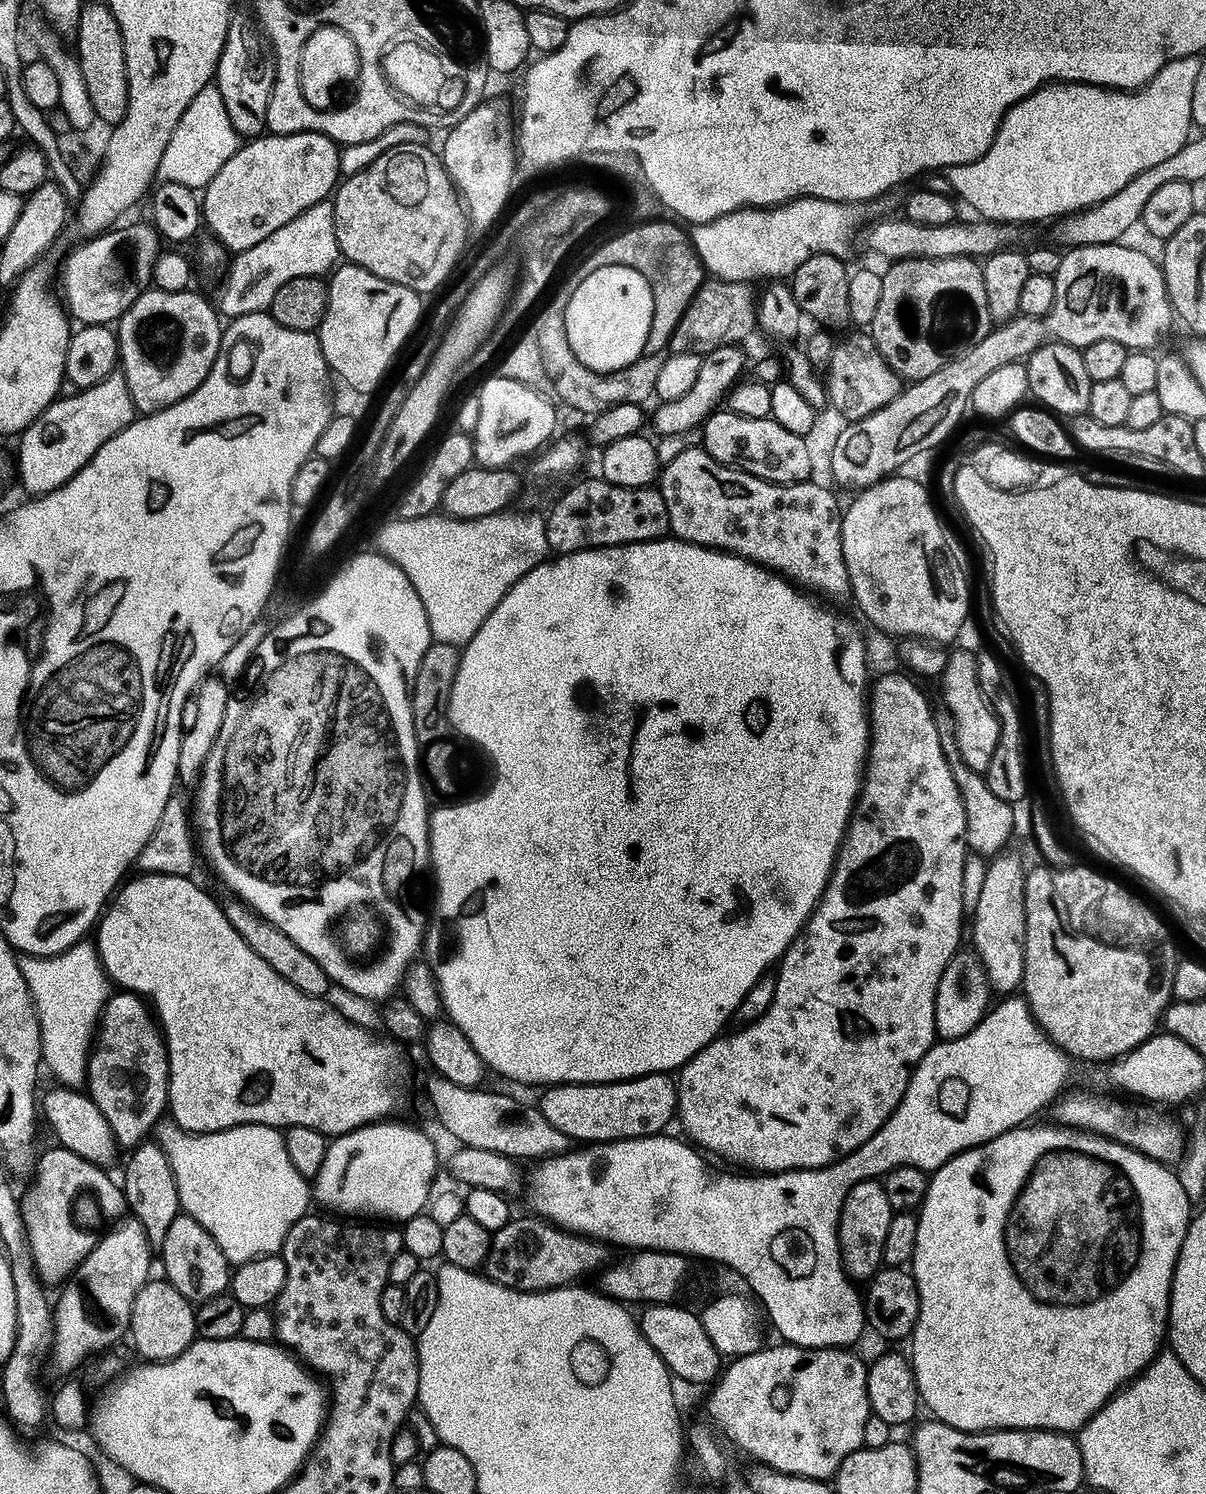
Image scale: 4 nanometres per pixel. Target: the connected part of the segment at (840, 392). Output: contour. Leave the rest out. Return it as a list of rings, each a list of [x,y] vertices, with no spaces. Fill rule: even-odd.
[[[871,335],[848,336],[832,349],[832,357],[826,365],[826,387],[831,411],[845,416],[845,421],[861,420],[880,408],[887,408],[901,395],[902,381],[891,366],[881,358]]]

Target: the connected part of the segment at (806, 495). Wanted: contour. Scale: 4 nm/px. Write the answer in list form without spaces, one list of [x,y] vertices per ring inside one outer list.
[[[700,446],[682,449],[669,464],[667,461],[663,465],[658,477],[675,539],[753,560],[836,605],[852,595],[842,558],[842,504],[830,489],[812,483],[775,484],[719,464]]]

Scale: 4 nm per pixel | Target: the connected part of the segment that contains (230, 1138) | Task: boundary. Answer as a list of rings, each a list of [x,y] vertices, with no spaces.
[[[164,1122],[155,1129],[155,1143],[159,1144],[160,1149],[170,1158],[170,1166],[174,1170],[174,1178],[178,1182],[178,1198],[180,1199],[180,1207],[187,1215],[192,1216],[203,1228],[211,1234],[214,1242],[218,1242],[218,1246],[222,1250],[222,1254],[228,1260],[229,1265],[239,1266],[250,1262],[267,1258],[273,1254],[279,1253],[284,1246],[284,1239],[288,1236],[288,1232],[292,1227],[309,1215],[308,1200],[310,1204],[310,1184],[302,1175],[298,1174],[298,1170],[294,1170],[294,1166],[290,1162],[290,1154],[286,1150],[286,1142],[284,1141],[284,1132],[279,1128],[271,1128],[265,1124],[239,1124],[233,1128],[227,1128],[221,1132],[201,1132],[193,1134],[183,1132],[183,1130],[171,1122]]]

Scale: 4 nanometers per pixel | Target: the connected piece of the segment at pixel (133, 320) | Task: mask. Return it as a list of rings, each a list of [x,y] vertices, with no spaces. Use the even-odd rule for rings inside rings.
[[[155,286],[149,287],[124,311],[118,321],[118,339],[120,341],[119,367],[126,378],[126,386],[130,390],[130,398],[134,402],[137,413],[147,414],[161,412],[174,402],[186,398],[210,374],[220,349],[222,331],[221,317],[217,309],[204,296],[193,290],[171,292]]]

